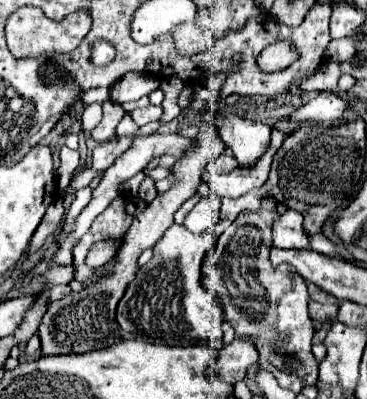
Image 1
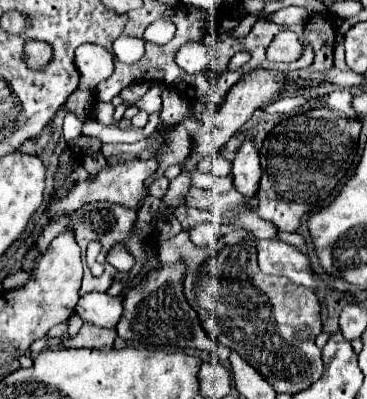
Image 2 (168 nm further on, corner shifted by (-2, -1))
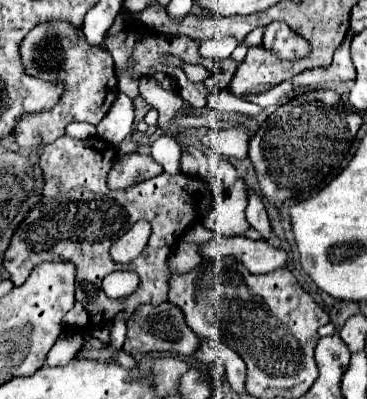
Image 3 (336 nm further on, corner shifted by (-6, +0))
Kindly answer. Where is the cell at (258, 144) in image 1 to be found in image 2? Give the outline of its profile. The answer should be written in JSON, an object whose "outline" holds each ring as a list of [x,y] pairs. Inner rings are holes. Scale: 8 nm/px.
{"outline":[[[253,139],[243,141],[243,145],[237,149],[231,173],[233,173],[235,189],[249,199],[251,207],[255,207],[257,205],[255,193],[259,189],[261,165],[259,165],[259,149],[255,147]]]}

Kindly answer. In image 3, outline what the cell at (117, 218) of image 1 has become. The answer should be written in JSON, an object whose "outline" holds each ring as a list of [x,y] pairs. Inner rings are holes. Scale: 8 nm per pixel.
{"outline":[[[61,136],[47,144],[39,156],[39,168],[43,176],[41,206],[43,210],[29,210],[25,220],[13,232],[9,248],[5,250],[3,268],[15,286],[21,286],[31,268],[41,262],[73,262],[77,270],[75,278],[75,306],[67,312],[63,326],[75,330],[87,330],[97,324],[109,324],[119,314],[123,320],[137,310],[141,304],[161,304],[167,300],[167,254],[177,245],[180,236],[199,220],[211,206],[211,194],[201,190],[201,180],[189,178],[187,174],[161,172],[151,180],[143,180],[123,190],[109,190],[105,184],[107,172],[115,158],[115,146],[101,138],[77,140]],[[71,190],[89,190],[95,196],[63,196]],[[137,220],[147,220],[153,228],[144,255],[135,263],[115,264],[109,250],[115,238],[123,236]],[[115,270],[133,270],[139,274],[139,290],[125,300],[111,300],[101,288],[101,280]]]}

